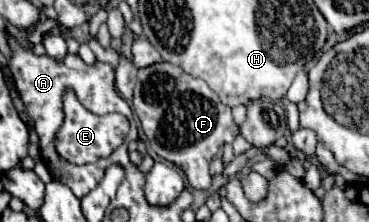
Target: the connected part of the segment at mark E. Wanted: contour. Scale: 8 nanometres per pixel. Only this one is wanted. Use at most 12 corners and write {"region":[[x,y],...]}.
{"region":[[73,92],[55,148],[67,162],[107,158],[129,132],[123,114],[95,116]]}

